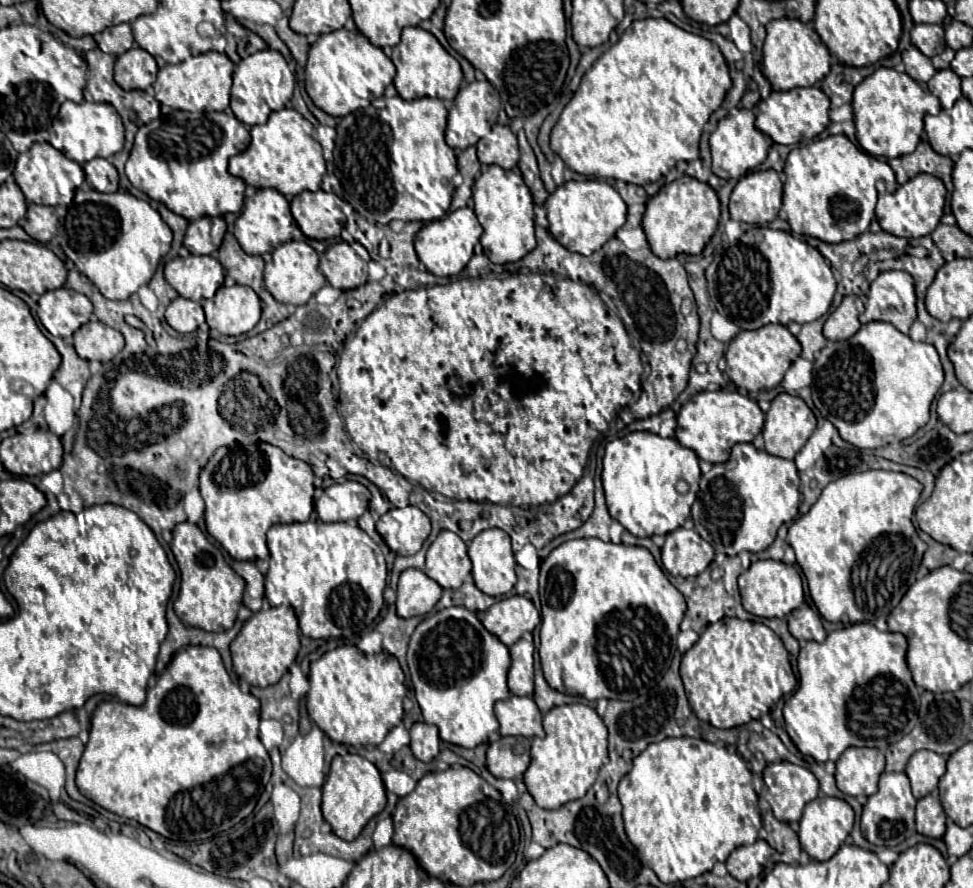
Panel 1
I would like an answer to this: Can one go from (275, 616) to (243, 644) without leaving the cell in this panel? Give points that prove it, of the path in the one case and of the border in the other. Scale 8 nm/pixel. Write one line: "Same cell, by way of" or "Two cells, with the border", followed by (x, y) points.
Same cell, by way of (264, 636)

